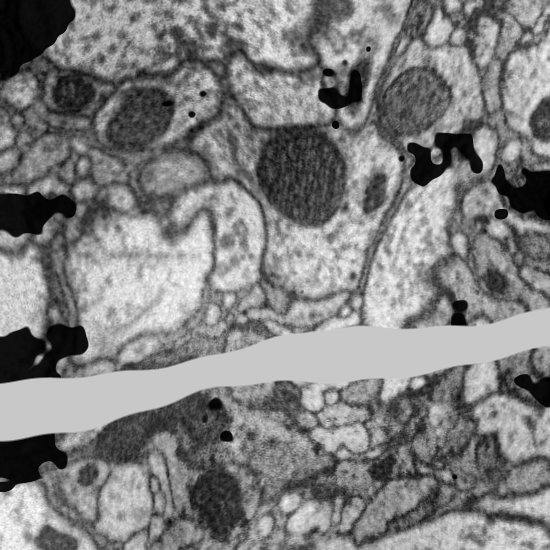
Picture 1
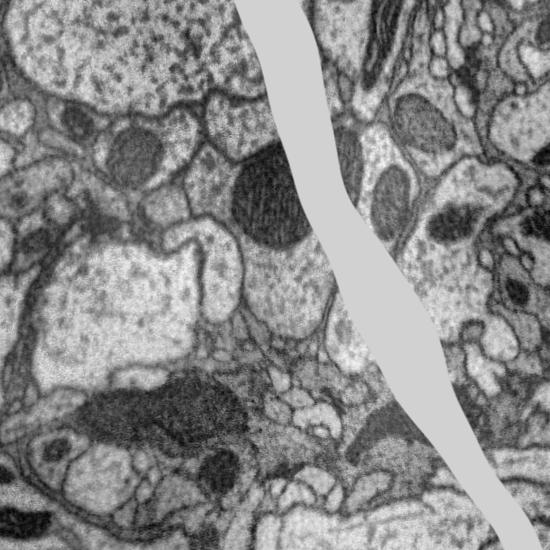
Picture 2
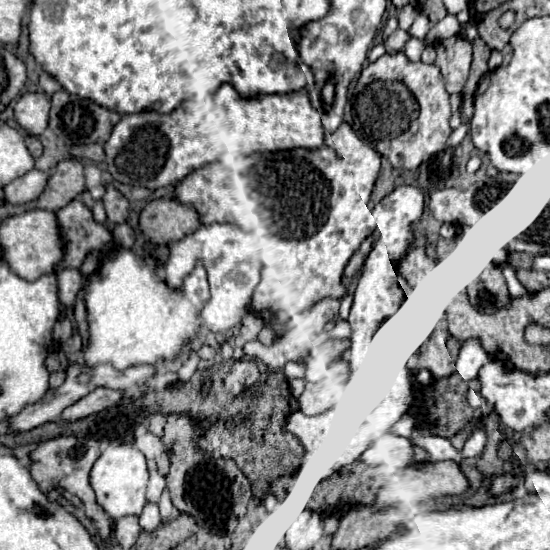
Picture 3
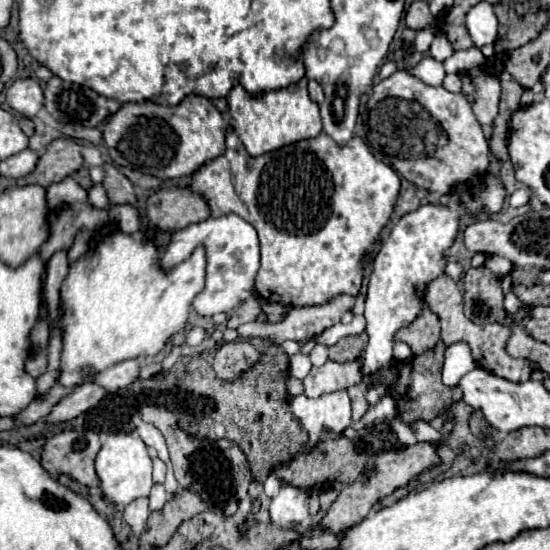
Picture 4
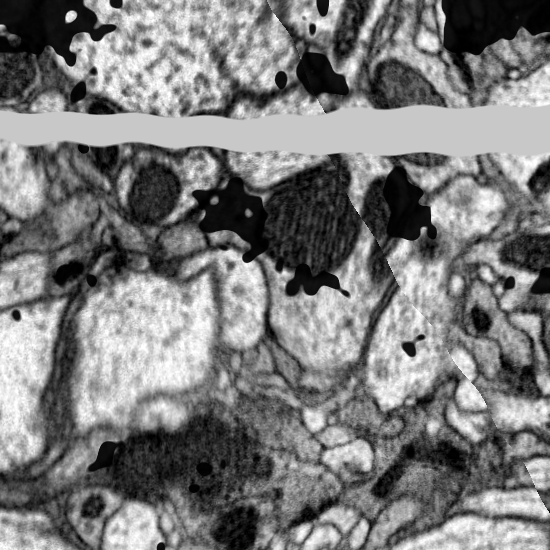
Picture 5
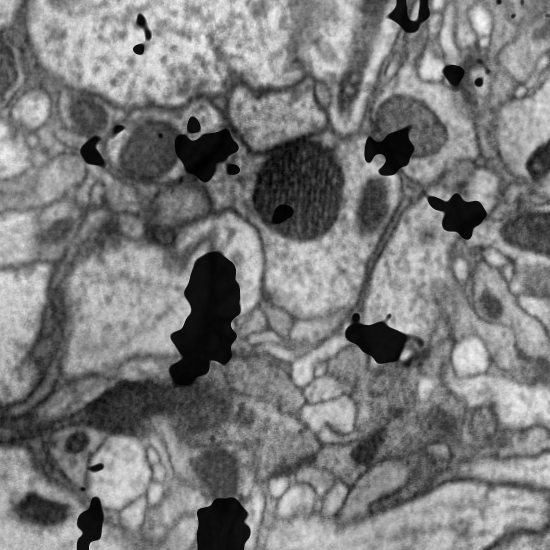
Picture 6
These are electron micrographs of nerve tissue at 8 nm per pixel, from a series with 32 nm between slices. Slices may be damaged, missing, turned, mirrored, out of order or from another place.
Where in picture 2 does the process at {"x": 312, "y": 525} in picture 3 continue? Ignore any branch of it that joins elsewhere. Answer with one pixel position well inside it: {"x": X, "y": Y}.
{"x": 296, "y": 493}

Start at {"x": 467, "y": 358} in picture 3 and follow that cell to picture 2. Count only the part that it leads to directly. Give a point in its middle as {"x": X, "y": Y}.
{"x": 439, "y": 284}

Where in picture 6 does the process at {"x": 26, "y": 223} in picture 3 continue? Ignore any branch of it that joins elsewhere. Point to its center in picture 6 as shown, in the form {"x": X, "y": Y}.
{"x": 11, "y": 240}

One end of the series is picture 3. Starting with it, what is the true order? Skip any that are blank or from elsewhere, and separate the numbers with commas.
3, 4, 1, 6, 5, 2

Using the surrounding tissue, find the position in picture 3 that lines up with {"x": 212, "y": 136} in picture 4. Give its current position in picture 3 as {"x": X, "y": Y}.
{"x": 205, "y": 140}

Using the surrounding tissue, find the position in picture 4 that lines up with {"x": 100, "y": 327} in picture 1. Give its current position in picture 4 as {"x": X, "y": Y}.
{"x": 82, "y": 354}

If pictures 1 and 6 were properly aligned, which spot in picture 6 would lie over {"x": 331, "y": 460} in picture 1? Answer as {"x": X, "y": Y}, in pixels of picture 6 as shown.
{"x": 315, "y": 444}

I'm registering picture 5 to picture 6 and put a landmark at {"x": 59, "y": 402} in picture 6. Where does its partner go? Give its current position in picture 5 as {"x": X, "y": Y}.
{"x": 75, "y": 460}

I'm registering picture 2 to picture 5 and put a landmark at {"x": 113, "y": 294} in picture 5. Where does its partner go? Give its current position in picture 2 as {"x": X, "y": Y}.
{"x": 87, "y": 269}

